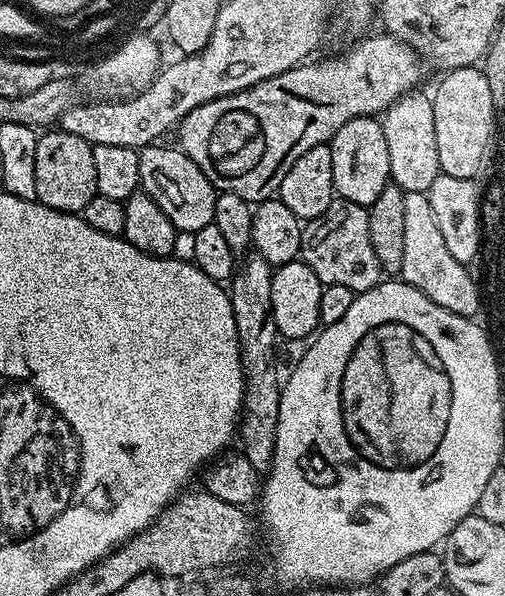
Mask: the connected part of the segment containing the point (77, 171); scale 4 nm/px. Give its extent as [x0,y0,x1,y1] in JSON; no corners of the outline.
[35,131,98,213]

